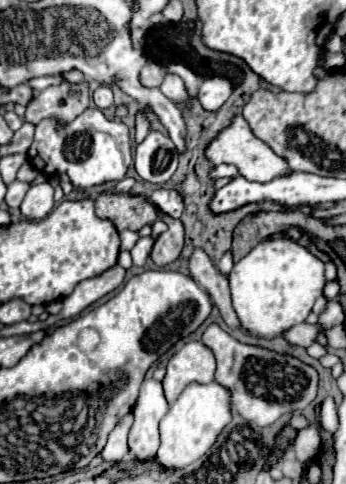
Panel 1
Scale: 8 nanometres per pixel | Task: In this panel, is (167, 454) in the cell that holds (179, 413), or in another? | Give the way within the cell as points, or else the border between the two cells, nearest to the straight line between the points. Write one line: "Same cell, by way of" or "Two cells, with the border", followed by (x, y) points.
Same cell, by way of (183, 437)

